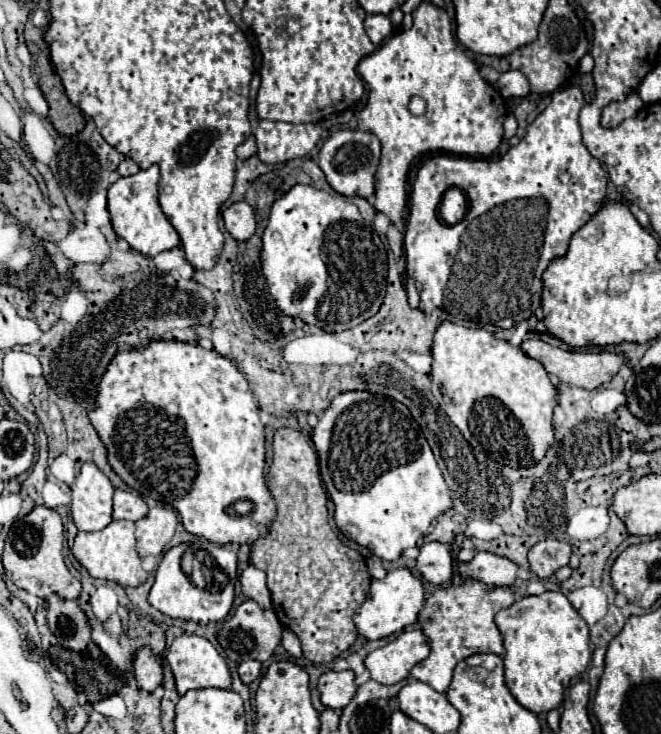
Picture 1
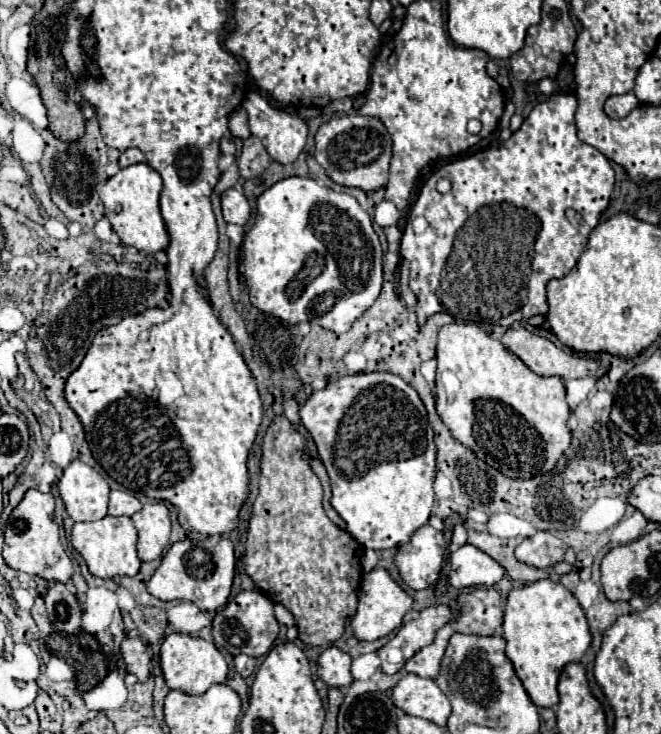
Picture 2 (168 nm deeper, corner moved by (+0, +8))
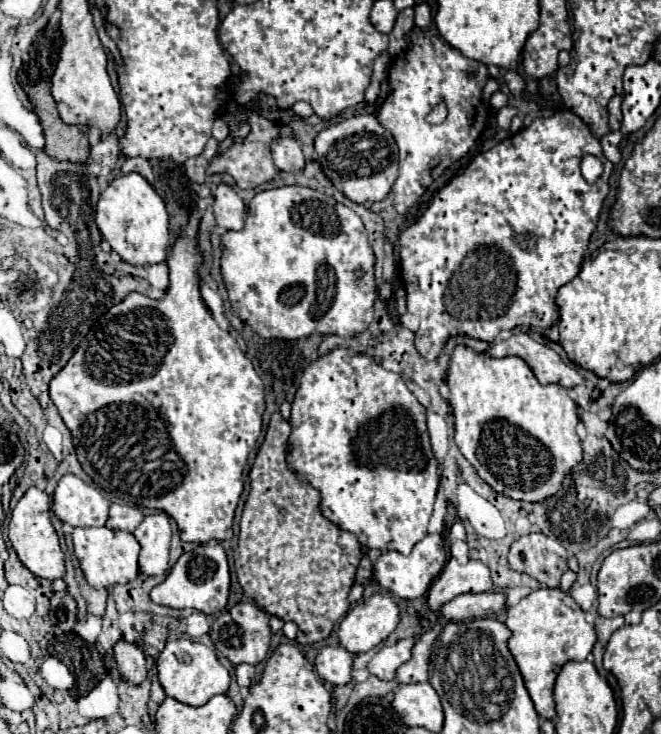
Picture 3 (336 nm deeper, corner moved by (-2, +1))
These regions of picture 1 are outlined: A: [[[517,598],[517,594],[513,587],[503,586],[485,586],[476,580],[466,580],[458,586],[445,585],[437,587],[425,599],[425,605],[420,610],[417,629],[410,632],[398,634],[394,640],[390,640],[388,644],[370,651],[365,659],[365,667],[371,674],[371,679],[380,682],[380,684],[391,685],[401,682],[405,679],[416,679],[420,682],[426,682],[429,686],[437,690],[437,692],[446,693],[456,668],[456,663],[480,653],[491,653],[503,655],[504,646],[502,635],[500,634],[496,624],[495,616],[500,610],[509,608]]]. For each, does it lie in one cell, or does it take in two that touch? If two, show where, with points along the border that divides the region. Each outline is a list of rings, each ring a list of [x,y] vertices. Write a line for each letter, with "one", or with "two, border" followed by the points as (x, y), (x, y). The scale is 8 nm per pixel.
A: two, border (417, 628), (427, 637), (430, 648), (426, 657), (409, 671), (410, 677)

